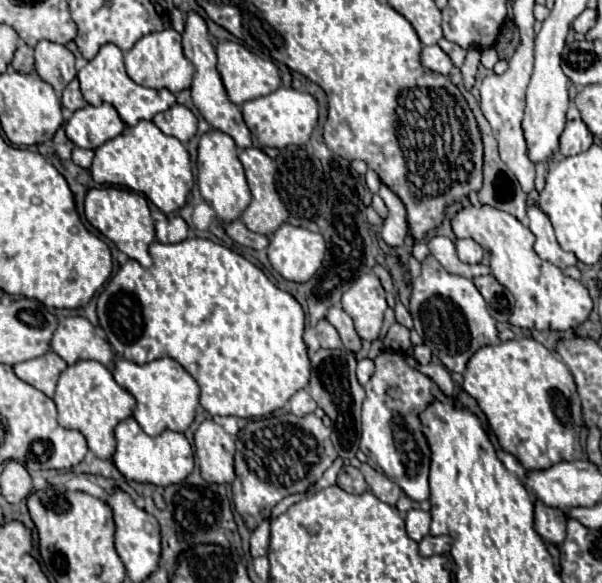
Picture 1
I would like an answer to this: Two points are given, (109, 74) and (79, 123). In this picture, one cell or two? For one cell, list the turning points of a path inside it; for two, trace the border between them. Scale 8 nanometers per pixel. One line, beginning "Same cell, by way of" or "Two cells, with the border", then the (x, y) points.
Two cells, with the border (89, 103), (91, 105), (99, 105), (104, 102), (112, 104), (125, 125)

